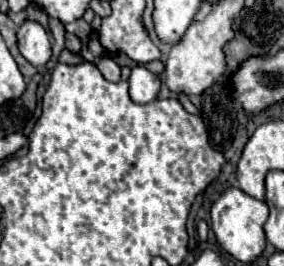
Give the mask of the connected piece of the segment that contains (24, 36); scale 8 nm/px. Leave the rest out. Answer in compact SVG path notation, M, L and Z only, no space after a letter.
M25 21L17 33L21 55L33 65L43 67L51 57L51 41L39 23Z

